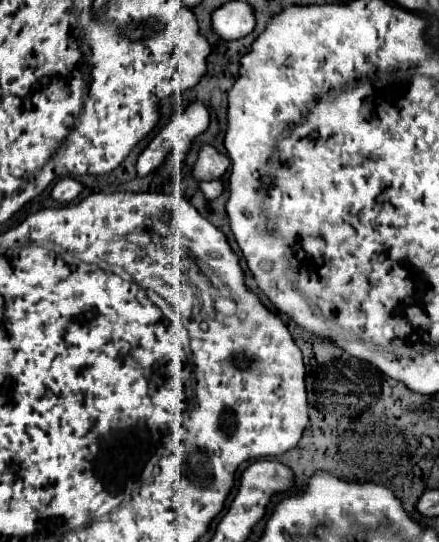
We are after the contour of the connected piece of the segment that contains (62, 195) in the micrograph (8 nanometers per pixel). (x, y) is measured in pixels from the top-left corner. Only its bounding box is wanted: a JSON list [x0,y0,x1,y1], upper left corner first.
[51,177,83,203]

